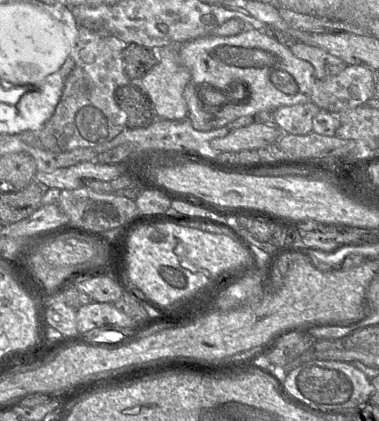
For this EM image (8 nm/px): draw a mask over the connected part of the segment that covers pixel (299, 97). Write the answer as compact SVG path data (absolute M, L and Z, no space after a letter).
M251 27L234 36L210 34L185 42L179 48L179 57L191 74L191 83L184 90L188 108L186 119L195 130L202 132L225 127L242 116L309 102L313 85L317 80L314 68L309 62L297 58L290 48Z

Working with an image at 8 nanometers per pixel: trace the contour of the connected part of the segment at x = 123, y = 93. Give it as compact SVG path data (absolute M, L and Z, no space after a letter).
M120 86L115 90L114 98L125 114L127 128L146 127L157 119L152 104L138 86Z

